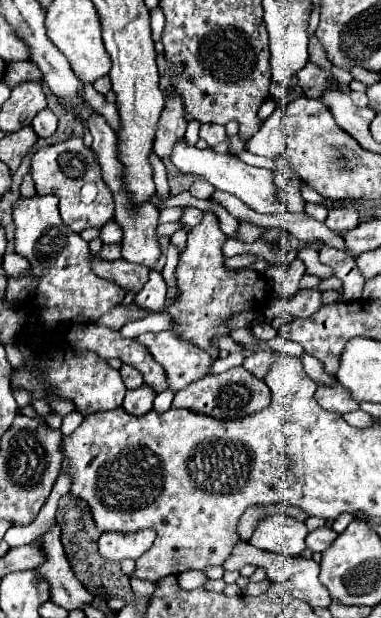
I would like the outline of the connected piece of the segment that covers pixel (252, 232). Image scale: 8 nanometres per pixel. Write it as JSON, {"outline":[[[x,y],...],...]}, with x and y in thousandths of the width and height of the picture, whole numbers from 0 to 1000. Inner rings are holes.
{"outline":[[[627,361],[627,390],[643,390],[643,393],[664,393],[685,383],[685,367],[669,367],[669,364],[654,364],[654,361]]]}

